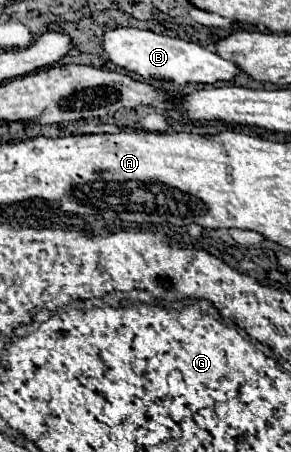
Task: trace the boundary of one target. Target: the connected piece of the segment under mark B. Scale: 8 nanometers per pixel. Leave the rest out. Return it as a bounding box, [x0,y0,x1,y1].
[104,28,238,84]

